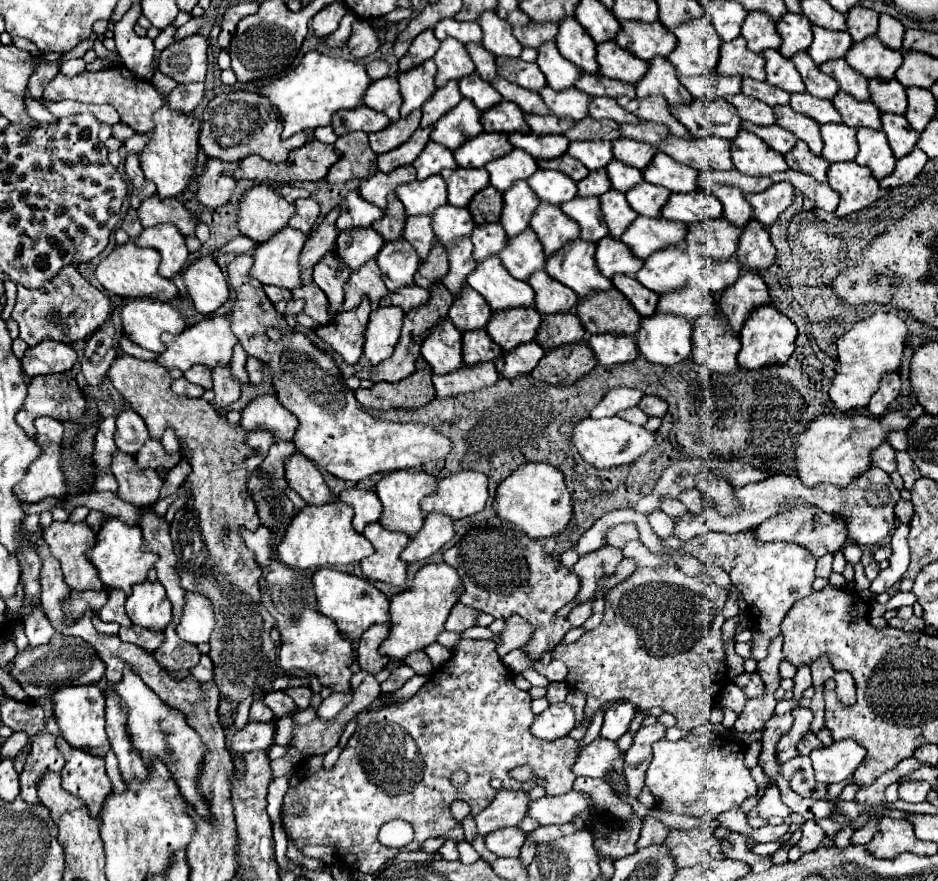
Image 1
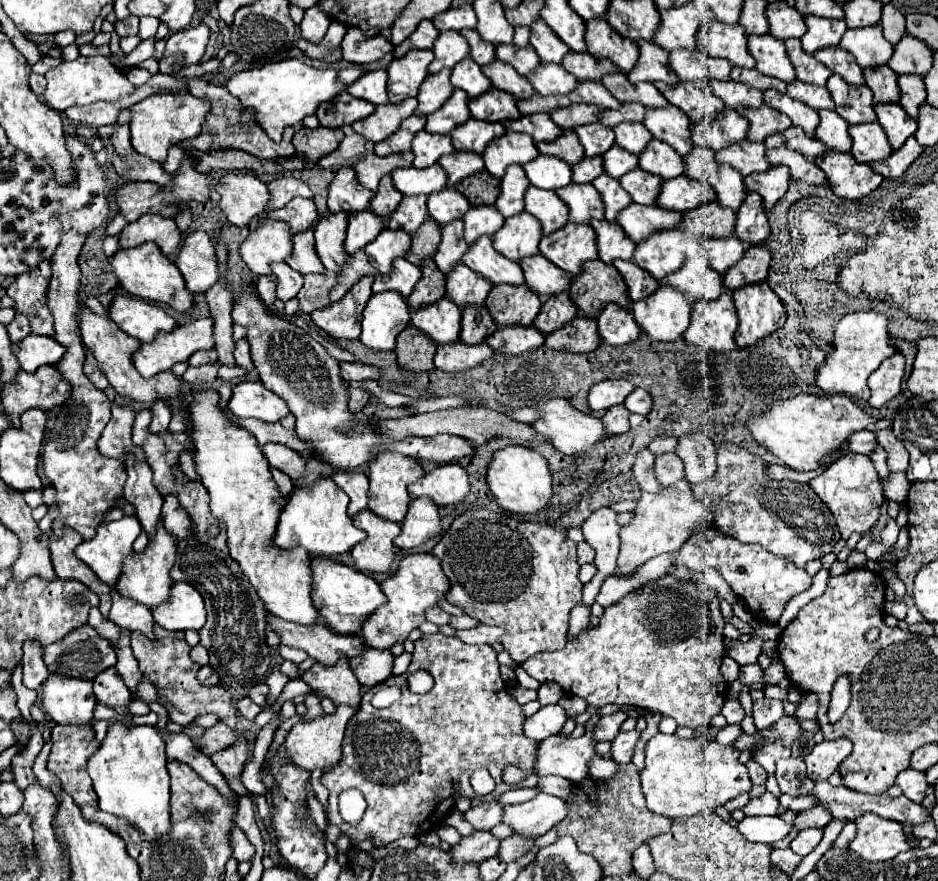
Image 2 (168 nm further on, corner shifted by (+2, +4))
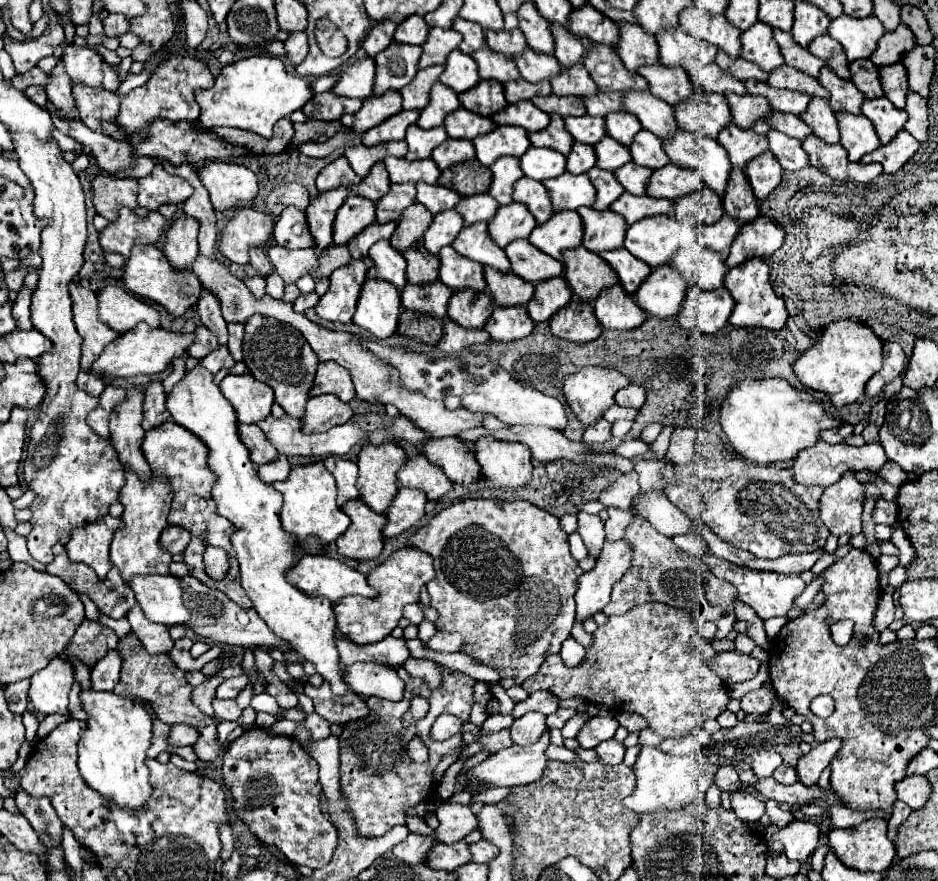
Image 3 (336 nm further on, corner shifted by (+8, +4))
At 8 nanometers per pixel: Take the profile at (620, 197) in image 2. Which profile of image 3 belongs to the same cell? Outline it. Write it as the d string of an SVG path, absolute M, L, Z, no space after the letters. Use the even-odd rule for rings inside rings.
M590 168L588 176L590 176L590 182L596 188L596 202L592 206L596 210L606 210L620 196L620 192L624 192L624 188L614 178L614 174L608 172L608 170Z

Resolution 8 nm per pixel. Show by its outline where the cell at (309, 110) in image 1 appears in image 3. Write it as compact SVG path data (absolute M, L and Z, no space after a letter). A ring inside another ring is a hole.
M252 56L252 58L242 58L238 62L232 62L228 66L222 68L222 72L218 74L216 82L212 88L200 90L196 92L196 102L200 106L200 116L198 116L198 124L206 130L212 130L216 126L232 126L232 128L242 128L242 130L250 130L254 134L260 134L264 138L272 136L272 126L280 120L290 116L292 112L300 110L308 100L312 98L310 92L310 82L306 78L300 76L290 76L282 64L282 60L272 58L272 56Z

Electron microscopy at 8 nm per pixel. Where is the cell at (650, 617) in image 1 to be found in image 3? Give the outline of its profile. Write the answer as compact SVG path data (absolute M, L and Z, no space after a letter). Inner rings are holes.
M648 602L628 610L622 616L610 616L608 622L594 632L594 644L586 650L586 658L578 668L568 668L562 662L560 654L552 654L548 656L548 660L544 660L544 664L532 678L524 680L522 688L528 694L546 690L558 696L560 700L580 696L592 704L606 704L616 710L640 714L648 720L650 730L664 738L688 736L698 733L702 722L720 716L732 700L726 684L708 668L708 662L710 658L714 658L714 654L716 652L710 640L698 636L696 620L692 618L692 614L678 608L670 608L666 604Z

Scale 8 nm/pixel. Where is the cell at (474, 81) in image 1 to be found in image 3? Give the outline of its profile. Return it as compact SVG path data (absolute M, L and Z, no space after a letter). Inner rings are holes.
M452 50L446 60L446 68L440 76L440 82L460 94L460 92L466 92L468 88L472 88L474 84L478 84L478 80L480 80L480 76L478 76L478 68L476 68L476 62L472 60L472 56L464 54L460 50Z

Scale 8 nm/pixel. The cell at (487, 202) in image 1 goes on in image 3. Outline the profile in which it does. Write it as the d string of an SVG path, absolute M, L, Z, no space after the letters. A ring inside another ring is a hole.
M472 158L468 162L460 162L446 168L438 184L456 190L460 196L472 196L488 192L490 180L492 180L490 168L484 168L476 158Z

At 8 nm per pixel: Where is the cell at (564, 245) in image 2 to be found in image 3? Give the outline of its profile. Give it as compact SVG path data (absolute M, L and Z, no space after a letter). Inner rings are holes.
M554 212L552 220L538 224L528 238L544 254L562 260L562 252L582 244L582 220L578 212Z

